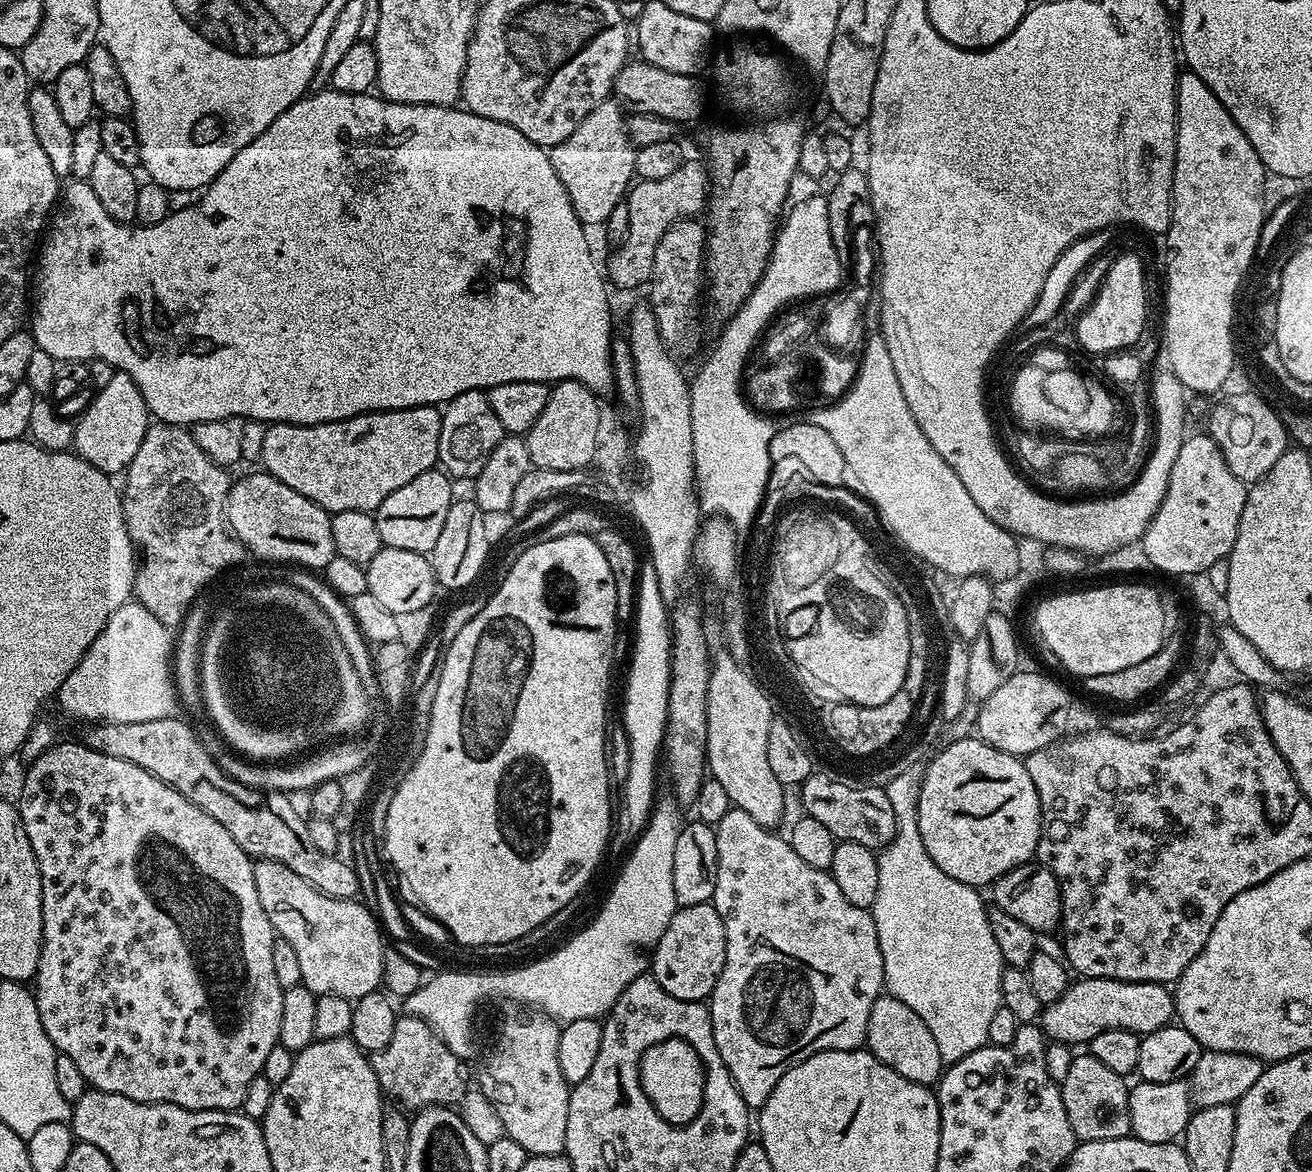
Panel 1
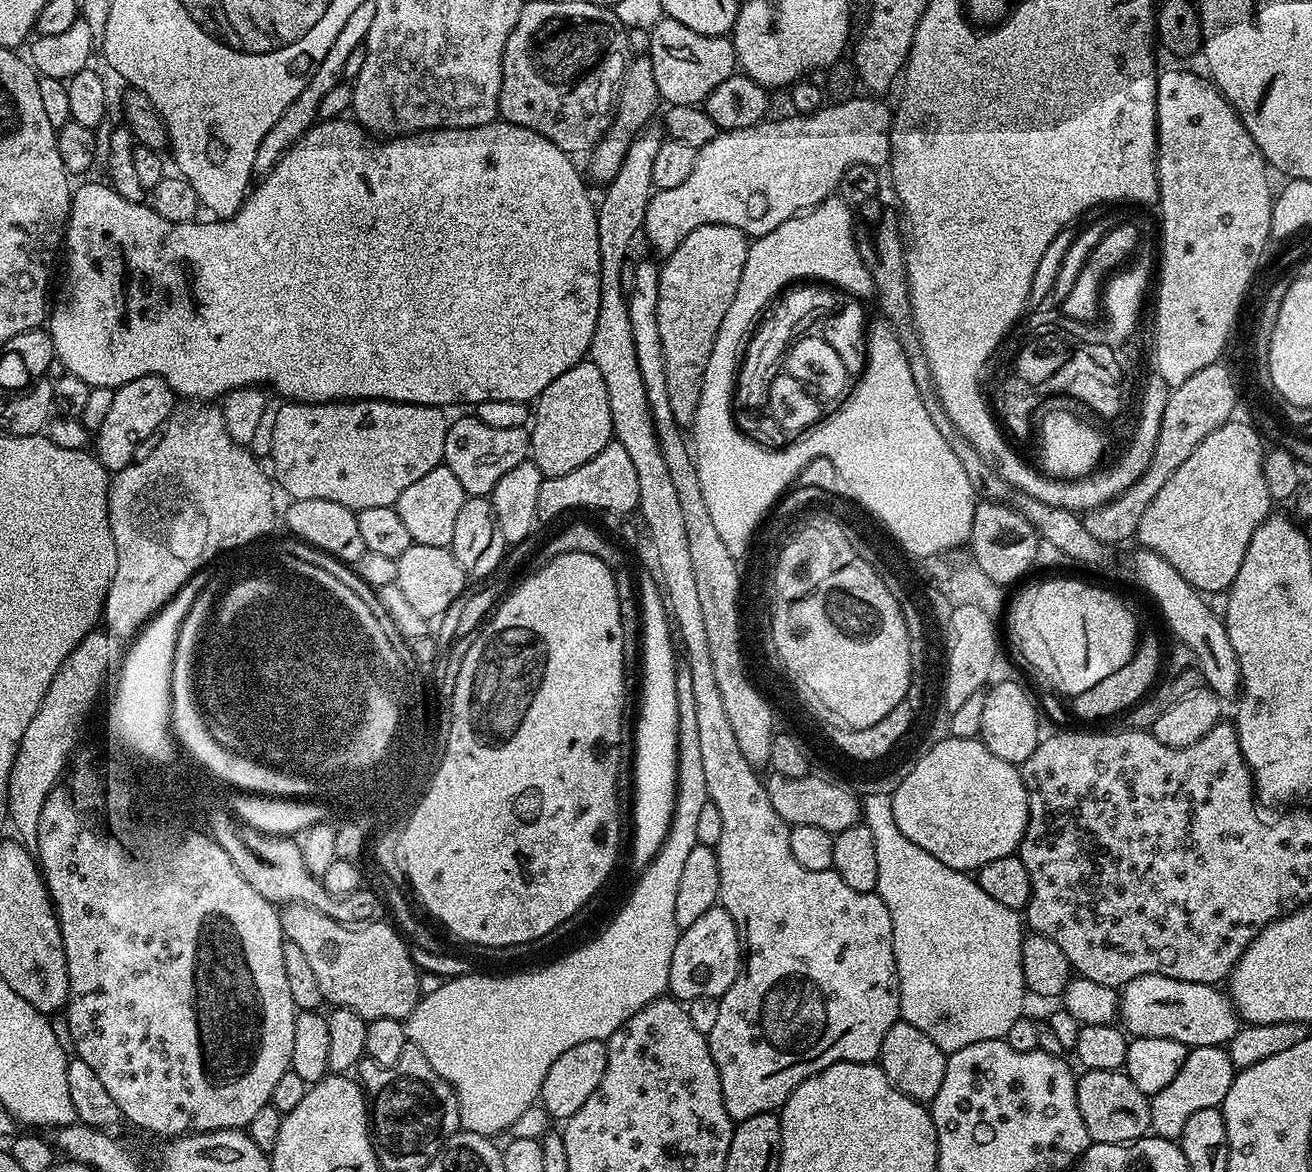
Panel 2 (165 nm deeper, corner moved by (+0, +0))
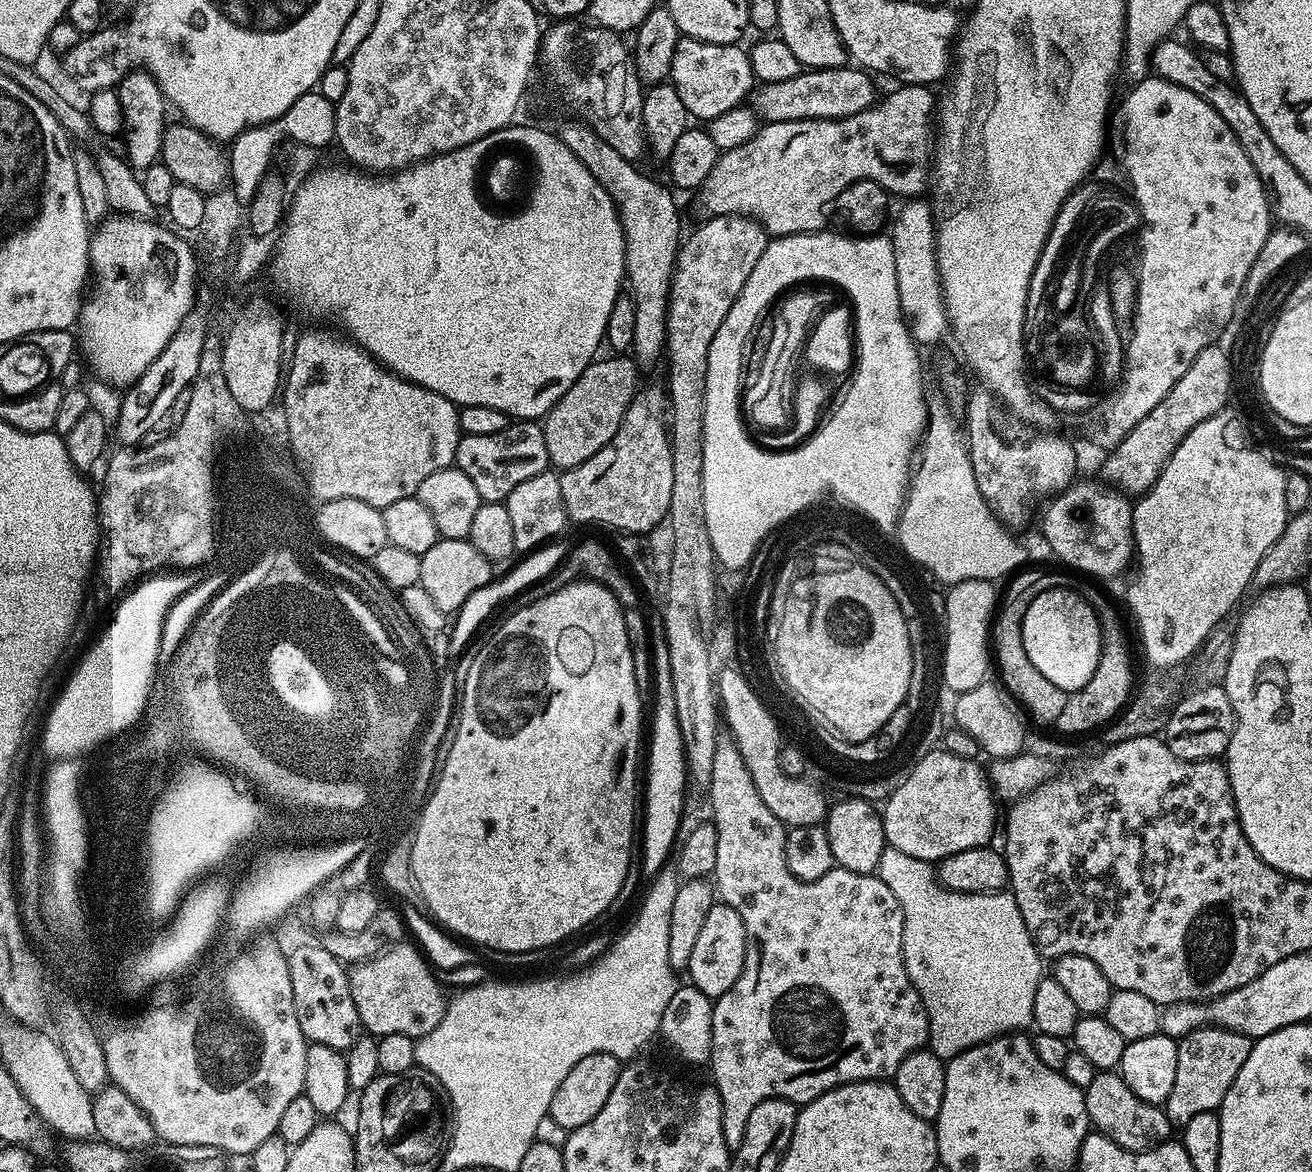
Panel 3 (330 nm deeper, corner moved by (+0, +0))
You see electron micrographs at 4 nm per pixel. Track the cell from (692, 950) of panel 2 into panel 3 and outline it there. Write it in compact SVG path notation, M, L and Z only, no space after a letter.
M726 903L712 904L710 914L706 914L706 922L698 934L694 951L690 954L686 969L687 979L708 996L721 996L734 986L734 982L738 982L745 958L746 926L742 922L742 914L738 914L738 910Z

